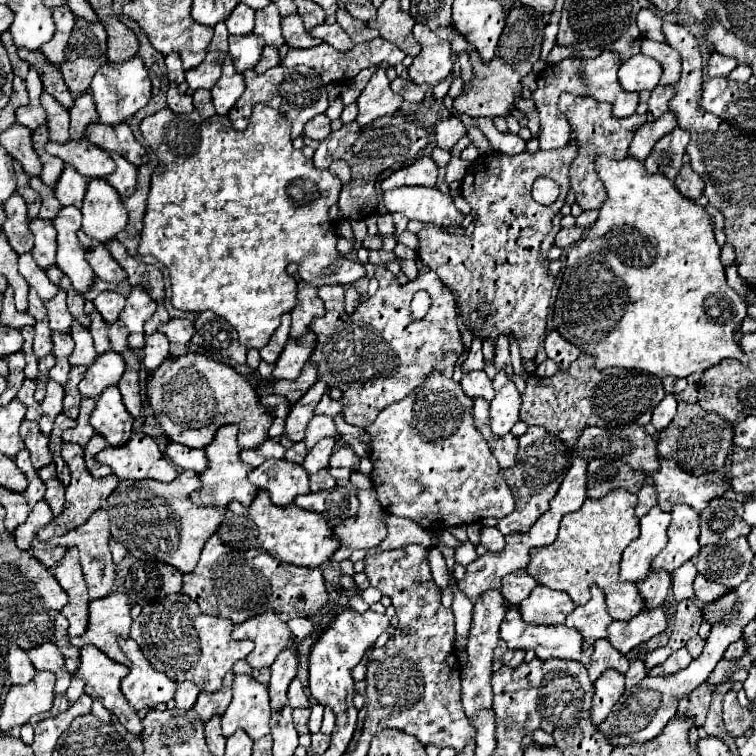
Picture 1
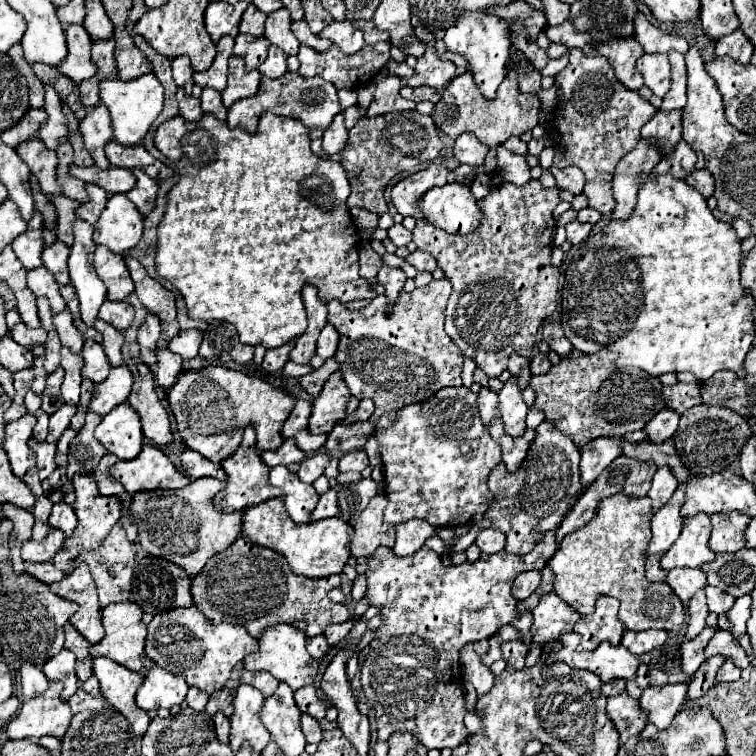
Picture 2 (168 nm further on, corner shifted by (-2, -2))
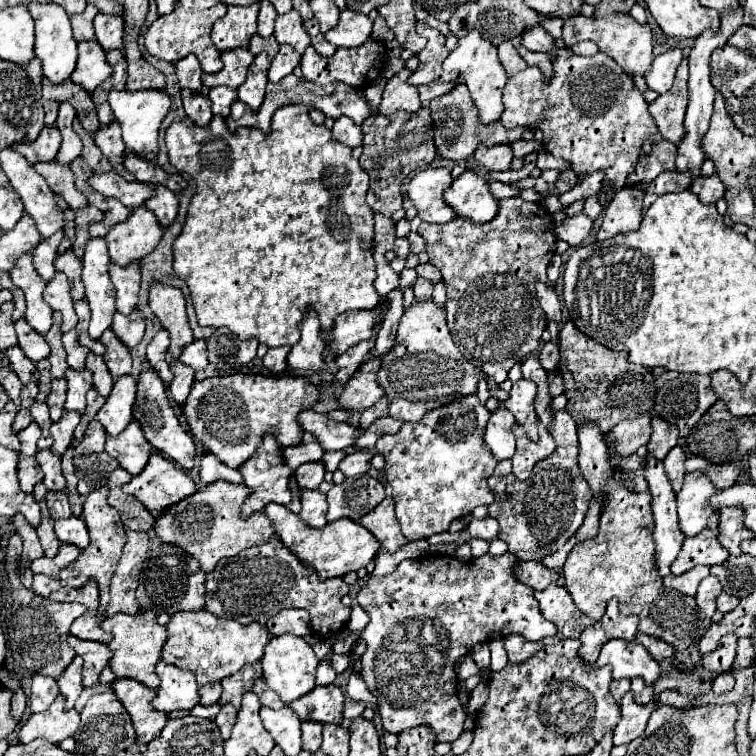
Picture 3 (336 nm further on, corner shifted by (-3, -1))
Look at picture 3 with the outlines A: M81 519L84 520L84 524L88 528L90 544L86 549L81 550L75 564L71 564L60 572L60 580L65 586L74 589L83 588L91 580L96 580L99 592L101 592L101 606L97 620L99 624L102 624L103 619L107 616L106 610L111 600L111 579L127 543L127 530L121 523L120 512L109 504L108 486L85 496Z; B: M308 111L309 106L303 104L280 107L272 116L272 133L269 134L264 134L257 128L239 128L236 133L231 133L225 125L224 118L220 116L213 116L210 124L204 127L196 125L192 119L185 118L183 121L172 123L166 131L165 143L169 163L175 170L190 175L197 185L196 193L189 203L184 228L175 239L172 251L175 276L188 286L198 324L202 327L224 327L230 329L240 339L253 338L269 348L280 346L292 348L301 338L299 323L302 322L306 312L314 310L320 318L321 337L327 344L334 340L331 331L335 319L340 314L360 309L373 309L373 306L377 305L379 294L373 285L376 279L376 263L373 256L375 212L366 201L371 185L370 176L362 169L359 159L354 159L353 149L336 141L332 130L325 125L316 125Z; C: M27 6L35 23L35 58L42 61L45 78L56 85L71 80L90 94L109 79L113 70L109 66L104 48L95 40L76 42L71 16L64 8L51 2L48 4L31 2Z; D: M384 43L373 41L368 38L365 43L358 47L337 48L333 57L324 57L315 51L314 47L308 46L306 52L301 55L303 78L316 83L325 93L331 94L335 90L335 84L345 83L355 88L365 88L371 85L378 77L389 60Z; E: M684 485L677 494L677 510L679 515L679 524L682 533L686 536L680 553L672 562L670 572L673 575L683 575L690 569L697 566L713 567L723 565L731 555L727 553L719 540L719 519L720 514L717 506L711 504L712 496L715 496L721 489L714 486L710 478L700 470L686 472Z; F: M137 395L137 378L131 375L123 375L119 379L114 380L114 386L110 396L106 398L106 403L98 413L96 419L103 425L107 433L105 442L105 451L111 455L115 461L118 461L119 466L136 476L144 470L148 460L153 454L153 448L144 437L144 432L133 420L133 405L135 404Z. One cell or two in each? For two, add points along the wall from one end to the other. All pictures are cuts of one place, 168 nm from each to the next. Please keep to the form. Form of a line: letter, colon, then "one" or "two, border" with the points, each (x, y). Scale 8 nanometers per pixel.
A: one
B: one
C: two, border (77, 42), (78, 56), (75, 67), (69, 77), (70, 79)
D: one
E: two, border (717, 511), (708, 519), (705, 528), (694, 536), (686, 537)
F: two, border (132, 419), (121, 432), (113, 436), (107, 436)

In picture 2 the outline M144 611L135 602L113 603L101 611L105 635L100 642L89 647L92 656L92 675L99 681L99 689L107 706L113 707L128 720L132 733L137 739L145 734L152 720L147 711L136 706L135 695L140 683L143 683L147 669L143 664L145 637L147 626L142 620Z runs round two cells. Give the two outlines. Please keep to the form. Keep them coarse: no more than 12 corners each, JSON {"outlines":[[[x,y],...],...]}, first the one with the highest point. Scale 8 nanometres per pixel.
{"outlines":[[[135,602],[101,611],[105,635],[89,647],[144,676],[147,626]],[[92,658],[107,706],[128,720],[137,739],[152,720],[136,706],[144,676]]]}

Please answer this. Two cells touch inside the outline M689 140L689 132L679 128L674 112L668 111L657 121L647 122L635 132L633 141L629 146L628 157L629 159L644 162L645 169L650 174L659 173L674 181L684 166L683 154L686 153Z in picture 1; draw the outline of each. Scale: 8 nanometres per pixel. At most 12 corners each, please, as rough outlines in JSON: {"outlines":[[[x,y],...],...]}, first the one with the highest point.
{"outlines":[[[668,111],[643,124],[629,146],[629,159],[647,160],[658,140],[678,127]],[[679,127],[654,145],[646,171],[674,181],[684,166],[689,132]]]}

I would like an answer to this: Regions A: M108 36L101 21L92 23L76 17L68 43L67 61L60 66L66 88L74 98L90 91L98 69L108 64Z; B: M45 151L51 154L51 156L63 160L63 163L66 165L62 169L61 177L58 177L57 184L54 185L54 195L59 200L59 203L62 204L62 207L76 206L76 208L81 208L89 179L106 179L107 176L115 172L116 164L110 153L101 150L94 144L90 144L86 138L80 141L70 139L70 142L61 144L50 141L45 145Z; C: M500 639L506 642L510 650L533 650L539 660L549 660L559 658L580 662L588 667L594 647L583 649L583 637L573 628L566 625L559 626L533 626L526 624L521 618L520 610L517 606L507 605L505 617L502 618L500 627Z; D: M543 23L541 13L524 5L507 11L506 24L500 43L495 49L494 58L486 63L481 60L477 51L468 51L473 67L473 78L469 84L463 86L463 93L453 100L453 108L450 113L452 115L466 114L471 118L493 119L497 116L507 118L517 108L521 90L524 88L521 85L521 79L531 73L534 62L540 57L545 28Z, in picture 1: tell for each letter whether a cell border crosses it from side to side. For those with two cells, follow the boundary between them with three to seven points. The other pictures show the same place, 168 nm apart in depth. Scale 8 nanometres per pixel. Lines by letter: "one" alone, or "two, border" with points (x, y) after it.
A: one
B: two, border (66, 165), (72, 165), (88, 179)
C: one
D: one

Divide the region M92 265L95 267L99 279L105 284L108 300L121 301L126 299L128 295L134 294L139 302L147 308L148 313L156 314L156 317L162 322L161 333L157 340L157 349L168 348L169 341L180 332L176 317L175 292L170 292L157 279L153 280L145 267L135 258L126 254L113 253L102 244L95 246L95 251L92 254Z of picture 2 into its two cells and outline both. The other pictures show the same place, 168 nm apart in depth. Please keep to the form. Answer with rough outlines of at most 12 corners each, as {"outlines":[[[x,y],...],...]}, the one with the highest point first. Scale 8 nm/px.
{"outlines":[[[95,246],[92,265],[108,300],[134,293],[125,254]],[[125,254],[133,294],[162,322],[157,349],[180,332],[176,294]]]}

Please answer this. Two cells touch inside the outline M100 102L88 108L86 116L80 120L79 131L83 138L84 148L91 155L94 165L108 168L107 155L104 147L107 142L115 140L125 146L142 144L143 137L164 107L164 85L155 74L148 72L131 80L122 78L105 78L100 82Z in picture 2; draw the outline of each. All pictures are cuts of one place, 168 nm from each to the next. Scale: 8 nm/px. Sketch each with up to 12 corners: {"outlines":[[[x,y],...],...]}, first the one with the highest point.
{"outlines":[[[152,72],[105,78],[99,97],[114,140],[143,137],[164,107],[164,85]],[[102,102],[80,120],[84,148],[94,165],[108,168],[104,147],[114,140]]]}

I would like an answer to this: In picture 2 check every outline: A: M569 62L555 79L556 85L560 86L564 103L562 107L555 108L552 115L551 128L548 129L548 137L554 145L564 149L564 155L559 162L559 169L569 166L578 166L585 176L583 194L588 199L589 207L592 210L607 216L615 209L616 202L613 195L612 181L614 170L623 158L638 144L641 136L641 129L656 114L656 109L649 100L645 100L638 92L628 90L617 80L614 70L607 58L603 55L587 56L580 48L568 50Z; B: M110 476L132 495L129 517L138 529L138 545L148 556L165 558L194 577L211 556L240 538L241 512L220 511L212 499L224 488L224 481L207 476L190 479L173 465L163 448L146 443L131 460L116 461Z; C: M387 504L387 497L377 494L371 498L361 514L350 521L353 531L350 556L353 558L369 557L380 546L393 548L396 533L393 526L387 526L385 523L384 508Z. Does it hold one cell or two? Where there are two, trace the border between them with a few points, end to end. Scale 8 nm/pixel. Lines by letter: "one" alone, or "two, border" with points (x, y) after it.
A: one
B: two, border (192, 479), (183, 487), (139, 490), (132, 495)
C: one

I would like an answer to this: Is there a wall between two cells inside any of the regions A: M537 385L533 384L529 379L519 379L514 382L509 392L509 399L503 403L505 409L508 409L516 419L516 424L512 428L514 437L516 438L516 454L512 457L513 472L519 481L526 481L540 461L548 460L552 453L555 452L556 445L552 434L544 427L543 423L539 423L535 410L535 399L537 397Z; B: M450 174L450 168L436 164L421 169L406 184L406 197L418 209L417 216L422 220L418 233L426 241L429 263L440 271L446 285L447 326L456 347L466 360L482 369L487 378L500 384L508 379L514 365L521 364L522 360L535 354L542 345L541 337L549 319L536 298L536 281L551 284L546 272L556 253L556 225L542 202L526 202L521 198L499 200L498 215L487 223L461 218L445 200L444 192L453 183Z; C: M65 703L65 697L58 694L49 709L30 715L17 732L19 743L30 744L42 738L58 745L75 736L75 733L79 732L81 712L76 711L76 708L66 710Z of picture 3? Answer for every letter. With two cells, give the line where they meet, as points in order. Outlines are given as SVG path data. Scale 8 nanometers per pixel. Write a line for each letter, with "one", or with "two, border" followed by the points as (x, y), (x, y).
A: two, border (539, 423), (537, 425), (538, 438), (535, 441), (516, 424)
B: two, border (459, 216), (449, 222), (442, 223), (422, 221)
C: one

